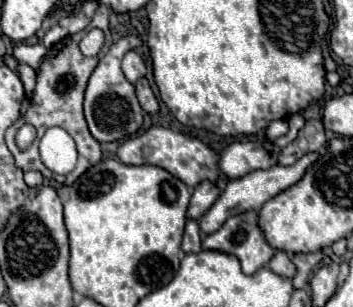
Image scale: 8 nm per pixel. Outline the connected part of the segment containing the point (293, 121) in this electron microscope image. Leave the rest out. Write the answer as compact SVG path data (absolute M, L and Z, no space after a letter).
M293 114L293 116L289 118L289 132L287 132L285 136L281 136L281 138L273 140L273 144L275 144L275 146L279 146L279 148L285 148L287 144L291 144L291 142L297 138L299 130L303 128L303 124L305 124L303 116L301 116L301 114Z

